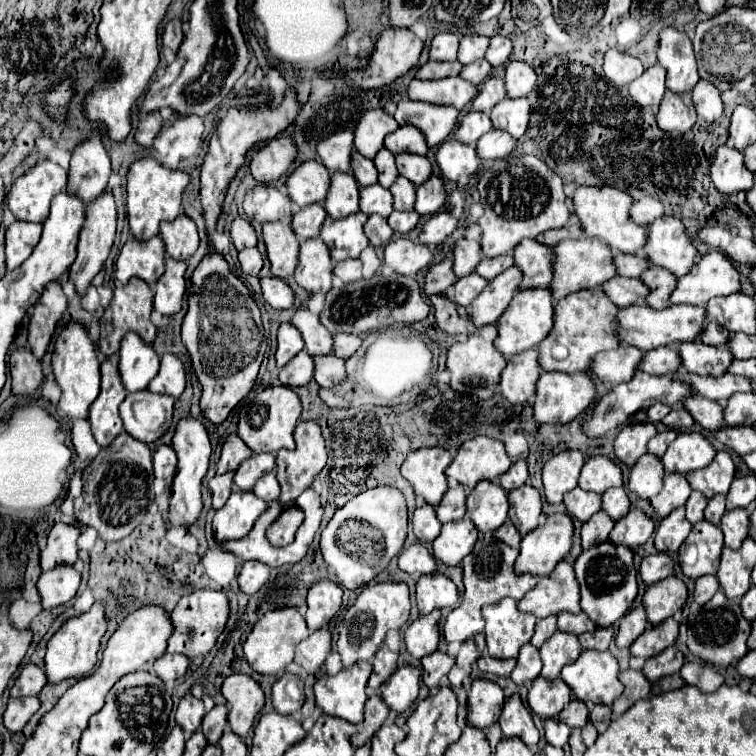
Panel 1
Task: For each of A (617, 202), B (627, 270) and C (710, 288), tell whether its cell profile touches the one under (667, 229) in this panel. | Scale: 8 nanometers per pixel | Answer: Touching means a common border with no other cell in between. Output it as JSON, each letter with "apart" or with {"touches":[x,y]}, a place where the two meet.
{"A":{"touches":[645,242]},"B":{"touches":[646,257]},"C":{"touches":[690,269]}}

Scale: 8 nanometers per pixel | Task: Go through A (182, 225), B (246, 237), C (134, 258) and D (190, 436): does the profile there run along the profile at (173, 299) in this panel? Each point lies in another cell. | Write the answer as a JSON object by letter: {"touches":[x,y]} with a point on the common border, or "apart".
{"A":{"touches":[174,259]},"B":"apart","C":{"touches":[162,273]},"D":"apart"}

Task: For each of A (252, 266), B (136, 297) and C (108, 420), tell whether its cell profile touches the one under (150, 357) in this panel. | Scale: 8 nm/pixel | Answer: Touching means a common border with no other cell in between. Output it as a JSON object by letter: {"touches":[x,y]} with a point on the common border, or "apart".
{"A":"apart","B":{"touches":[138,336]},"C":{"touches":[119,374]}}

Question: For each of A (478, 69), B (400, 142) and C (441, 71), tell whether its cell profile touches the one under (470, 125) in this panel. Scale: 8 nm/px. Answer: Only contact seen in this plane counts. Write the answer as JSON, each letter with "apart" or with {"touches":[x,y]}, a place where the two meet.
{"A":"apart","B":"apart","C":"apart"}

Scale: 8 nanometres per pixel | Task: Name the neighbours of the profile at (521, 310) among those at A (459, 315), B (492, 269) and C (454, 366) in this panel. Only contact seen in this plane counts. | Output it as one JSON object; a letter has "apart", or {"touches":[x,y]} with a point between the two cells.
{"A":"apart","B":"apart","C":{"touches":[494,343]}}

